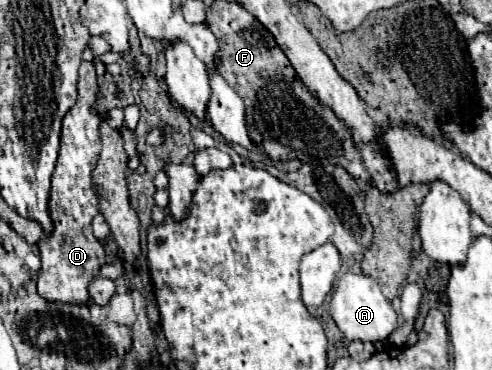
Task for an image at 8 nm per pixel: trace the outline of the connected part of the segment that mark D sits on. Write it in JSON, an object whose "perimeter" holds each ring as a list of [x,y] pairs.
{"perimeter":[[[84,61],[80,65],[78,99],[62,121],[60,151],[56,169],[52,173],[48,207],[54,231],[38,241],[42,259],[42,267],[38,273],[38,295],[46,301],[84,305],[88,301],[88,283],[98,275],[100,265],[106,263],[104,249],[92,233],[92,219],[98,213],[98,197],[92,189],[92,169],[100,153],[100,137],[98,137],[100,115],[92,113],[96,97],[98,97],[98,83],[94,65],[90,61]]]}

